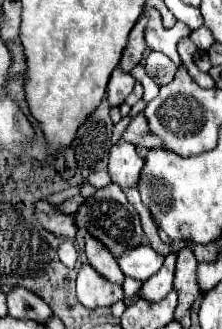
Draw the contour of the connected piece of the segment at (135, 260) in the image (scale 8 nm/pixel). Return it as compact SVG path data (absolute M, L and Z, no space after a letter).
M140 245L118 257L118 265L124 271L124 275L130 275L140 281L150 279L156 271L160 271L162 263L164 255L158 255L150 245Z

